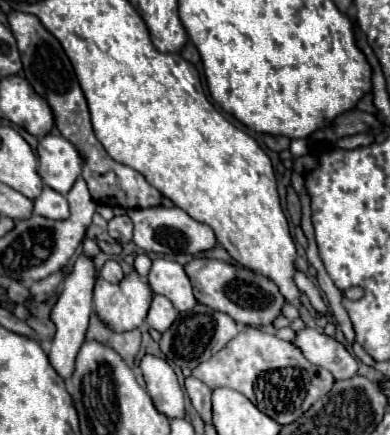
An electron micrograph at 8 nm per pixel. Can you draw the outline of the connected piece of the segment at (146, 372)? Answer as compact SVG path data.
M145 354L139 362L139 368L147 382L147 392L155 408L163 412L167 418L183 418L183 390L167 360Z

